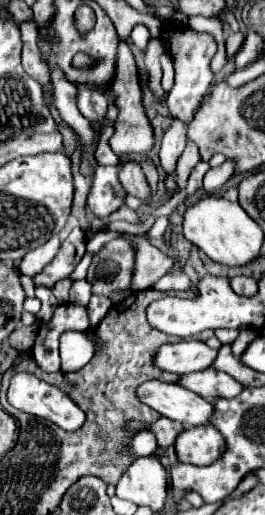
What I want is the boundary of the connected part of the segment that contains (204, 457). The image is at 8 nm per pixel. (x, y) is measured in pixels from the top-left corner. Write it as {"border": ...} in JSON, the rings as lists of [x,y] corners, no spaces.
{"border":[[[210,423],[206,427],[186,427],[176,437],[176,455],[182,463],[210,465],[224,451],[224,439]]]}

